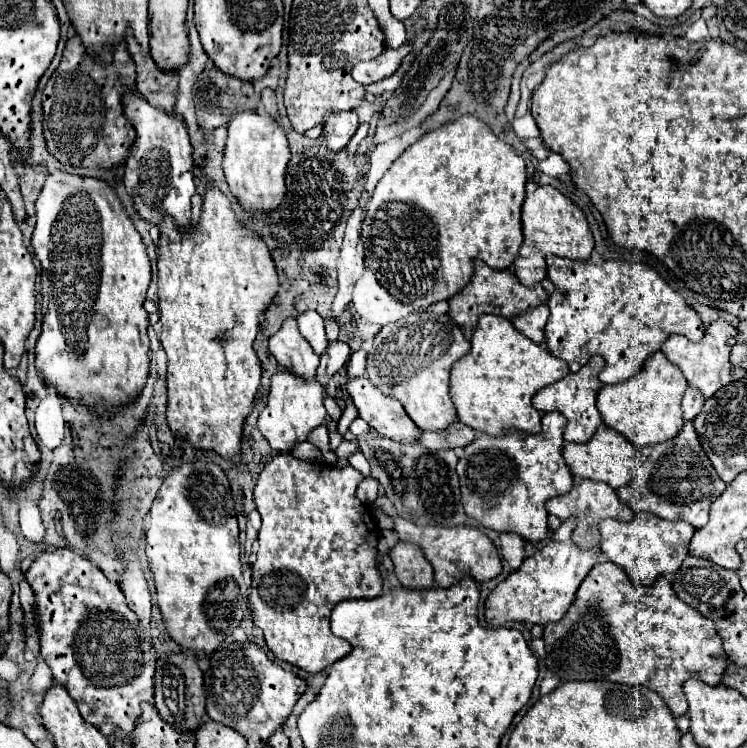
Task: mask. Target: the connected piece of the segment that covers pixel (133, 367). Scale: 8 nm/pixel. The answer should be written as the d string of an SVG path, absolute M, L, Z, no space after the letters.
M51 172L39 192L39 198L35 202L35 216L37 216L37 224L35 224L35 230L33 230L33 238L31 238L31 244L33 244L33 250L35 250L35 258L41 262L41 268L43 268L43 274L41 274L41 310L43 310L43 328L41 328L41 336L37 340L37 346L35 346L35 354L37 354L37 360L35 360L35 366L41 374L41 378L55 386L55 390L61 394L61 396L71 396L73 400L77 402L83 402L83 404L89 404L93 410L97 412L113 412L115 406L121 406L121 404L127 404L127 402L133 402L133 398L137 398L139 390L145 386L145 380L147 380L147 374L149 374L149 338L147 338L147 326L149 326L149 320L147 320L147 312L143 308L143 302L145 302L145 292L149 288L149 280L151 280L151 262L149 262L149 256L147 256L147 248L141 240L141 234L135 230L133 226L133 220L131 216L127 214L125 206L121 204L117 192L103 180L99 178L93 178L93 176L77 176L77 174L67 174L67 172Z

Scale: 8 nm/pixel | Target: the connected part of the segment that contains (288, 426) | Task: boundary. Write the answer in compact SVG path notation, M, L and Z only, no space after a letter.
M287 368L277 370L271 376L271 392L267 398L267 406L257 418L257 428L267 438L271 448L275 448L277 452L289 452L295 446L295 442L303 442L307 438L309 430L325 424L327 412L323 406L323 398L325 386L319 384L319 380L303 380Z

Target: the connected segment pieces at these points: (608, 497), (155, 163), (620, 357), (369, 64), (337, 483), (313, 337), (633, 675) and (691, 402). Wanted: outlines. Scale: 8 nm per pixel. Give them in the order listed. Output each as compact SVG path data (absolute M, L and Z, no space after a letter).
M579 480L573 484L573 488L563 494L563 496L555 496L547 502L547 512L549 514L555 514L559 516L561 520L569 518L569 516L577 516L577 528L573 530L573 540L579 548L599 548L599 522L601 518L615 518L615 520L631 520L633 518L633 512L631 508L627 508L627 504L623 504L617 496L615 490L611 490L609 484L603 484L603 482L597 482L597 480Z
M129 90L123 94L125 116L131 120L137 138L131 146L129 158L125 162L125 186L133 196L135 208L143 220L159 224L163 214L175 218L179 226L191 222L191 198L195 194L195 176L193 176L193 148L189 142L187 126L177 114L167 114L161 108L155 108L143 100L141 92Z
M547 256L547 276L555 284L555 292L549 296L551 316L545 326L545 348L565 360L571 372L577 372L591 356L599 354L605 358L605 368L599 374L603 384L623 382L635 372L639 372L649 358L649 354L657 352L663 340L671 334L683 334L693 342L699 342L705 334L705 326L691 304L685 302L681 294L677 294L651 266L637 264L629 260L603 260L601 264L593 264L591 260L571 260L559 256Z
M403 44L399 48L391 48L385 46L385 50L375 58L375 60L365 60L361 64L355 64L355 68L351 70L353 78L363 84L369 86L373 82L379 82L391 74L395 74L403 62L403 58L411 51L411 45Z
M279 454L259 474L255 486L255 506L263 524L249 594L253 622L263 630L269 650L279 660L295 664L305 672L321 672L351 652L351 644L329 630L329 616L335 604L349 598L375 598L381 594L383 580L377 568L379 528L373 522L371 510L355 496L361 480L363 474L353 466L337 468Z
M307 310L307 312L299 314L297 324L299 324L299 332L303 334L303 338L313 346L315 354L321 356L325 352L325 348L327 348L323 318L315 310Z
M599 562L591 568L583 584L579 586L575 600L569 612L559 622L545 624L543 640L547 646L547 668L559 676L563 682L567 680L607 680L631 686L647 686L655 690L675 718L687 712L687 700L683 698L683 682L689 678L699 678L711 686L717 686L723 680L723 672L727 670L727 654L723 652L723 642L715 632L715 626L705 616L699 616L695 608L683 604L667 578L655 580L655 584L643 588L635 588L631 578L617 564Z
M689 388L685 390L685 396L683 396L683 418L687 420L693 420L701 408L703 408L703 396L699 396L699 392L695 392L695 388Z

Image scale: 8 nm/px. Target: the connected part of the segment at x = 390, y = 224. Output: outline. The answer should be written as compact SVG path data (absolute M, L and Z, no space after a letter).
M463 116L451 124L443 124L437 130L427 132L425 136L421 136L415 144L411 144L393 164L391 168L383 174L383 178L379 180L371 200L369 200L369 208L367 208L367 218L363 222L363 230L361 230L361 240L365 244L365 260L367 266L375 272L377 280L399 300L405 304L415 304L415 306L429 306L433 302L439 300L447 300L453 294L457 294L471 278L473 274L473 258L483 260L489 268L495 270L505 270L513 264L519 246L523 242L523 234L521 234L521 204L525 200L525 184L527 184L527 166L525 160L515 152L513 146L509 146L507 142L499 140L491 128L487 128L487 124L483 124L477 116Z

